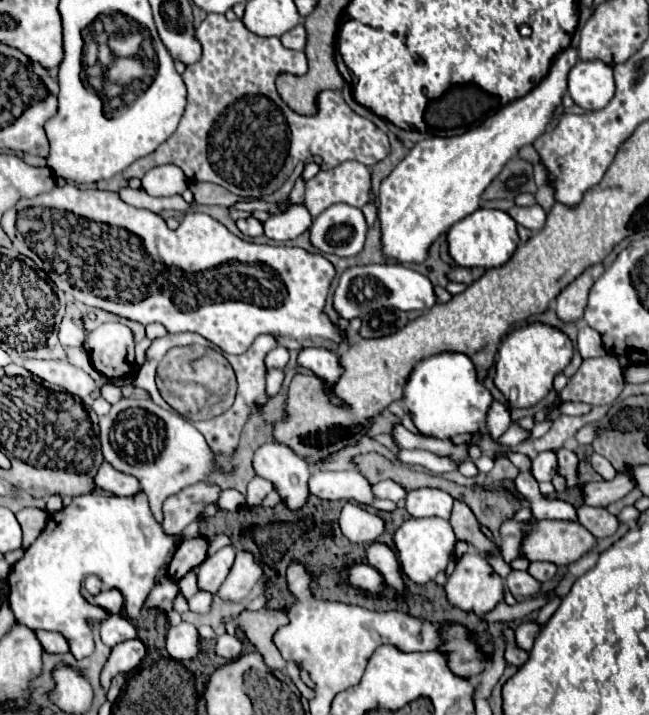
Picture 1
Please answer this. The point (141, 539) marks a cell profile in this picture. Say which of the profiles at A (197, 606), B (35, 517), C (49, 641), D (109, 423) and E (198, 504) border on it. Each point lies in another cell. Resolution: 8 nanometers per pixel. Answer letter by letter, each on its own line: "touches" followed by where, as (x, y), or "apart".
A: apart
B: touches (39, 533)
C: touches (60, 633)
D: touches (149, 506)
E: touches (169, 533)

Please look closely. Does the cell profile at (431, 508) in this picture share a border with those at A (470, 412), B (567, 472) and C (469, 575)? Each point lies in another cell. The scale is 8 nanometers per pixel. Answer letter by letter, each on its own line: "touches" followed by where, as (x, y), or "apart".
A: apart
B: apart
C: apart

